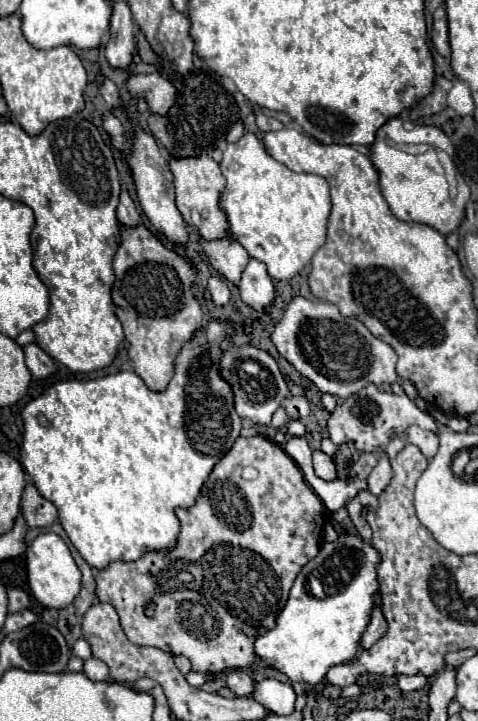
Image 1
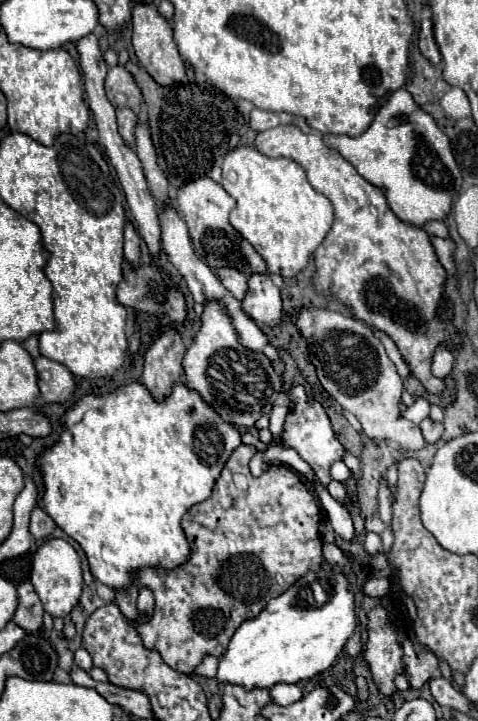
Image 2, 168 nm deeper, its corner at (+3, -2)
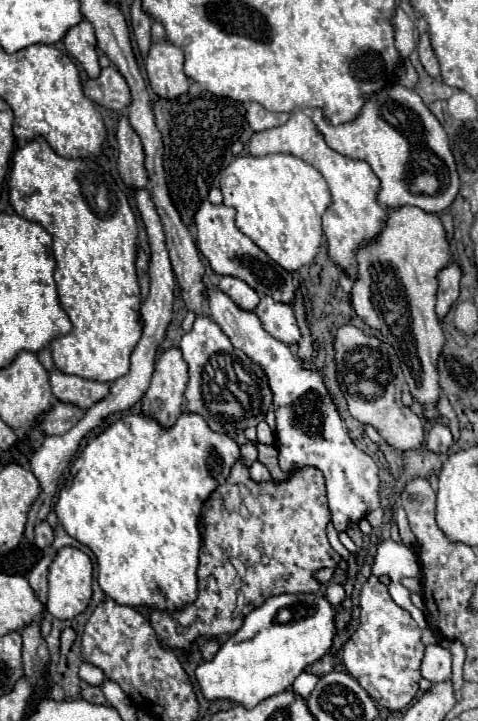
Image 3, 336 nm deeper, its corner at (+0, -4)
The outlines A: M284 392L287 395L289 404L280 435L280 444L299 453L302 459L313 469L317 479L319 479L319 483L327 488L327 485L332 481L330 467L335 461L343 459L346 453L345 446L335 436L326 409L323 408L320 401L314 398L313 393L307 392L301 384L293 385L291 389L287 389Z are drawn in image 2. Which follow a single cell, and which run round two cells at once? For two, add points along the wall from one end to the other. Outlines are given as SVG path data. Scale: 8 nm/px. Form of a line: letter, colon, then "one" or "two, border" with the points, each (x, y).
A: one

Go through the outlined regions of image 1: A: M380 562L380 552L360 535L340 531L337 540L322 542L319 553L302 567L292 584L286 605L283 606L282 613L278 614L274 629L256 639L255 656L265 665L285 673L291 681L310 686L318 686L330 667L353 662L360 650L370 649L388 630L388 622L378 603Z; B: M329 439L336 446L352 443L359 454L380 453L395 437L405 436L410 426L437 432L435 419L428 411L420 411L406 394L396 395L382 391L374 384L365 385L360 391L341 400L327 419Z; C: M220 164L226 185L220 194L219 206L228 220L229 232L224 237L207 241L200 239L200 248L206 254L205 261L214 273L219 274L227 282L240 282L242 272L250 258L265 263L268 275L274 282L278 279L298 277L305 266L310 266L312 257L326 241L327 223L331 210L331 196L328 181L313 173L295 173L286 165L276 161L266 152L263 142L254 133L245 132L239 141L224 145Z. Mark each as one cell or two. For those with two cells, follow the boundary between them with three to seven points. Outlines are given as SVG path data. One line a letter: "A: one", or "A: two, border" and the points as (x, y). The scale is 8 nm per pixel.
A: two, border (379, 604), (371, 610), (367, 627), (361, 635), (358, 644), (360, 649)
B: one
C: two, border (229, 232), (239, 244), (251, 257)

